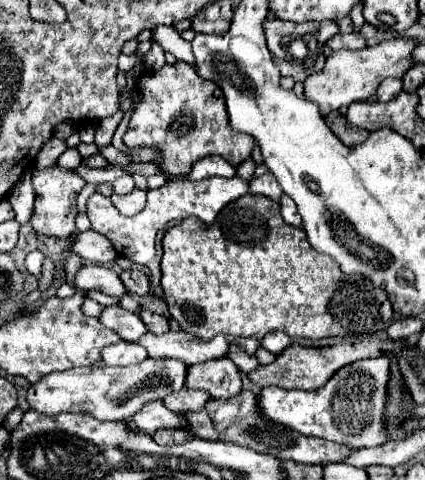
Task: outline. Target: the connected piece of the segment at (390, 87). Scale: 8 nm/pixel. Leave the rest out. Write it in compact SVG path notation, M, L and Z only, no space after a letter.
M388 78L380 84L378 92L376 92L376 100L378 102L388 102L394 96L398 96L402 92L402 78Z

